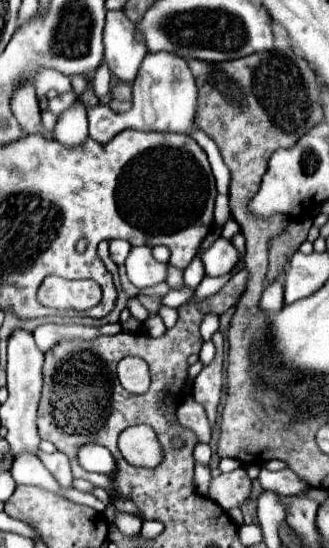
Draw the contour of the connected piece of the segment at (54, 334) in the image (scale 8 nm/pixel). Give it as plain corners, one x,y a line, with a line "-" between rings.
41,324
33,330
35,342
41,348
41,352
51,350
61,340
73,340
73,338
91,338
97,334
119,334
121,324
107,324
101,328
89,328
89,326
57,326
57,324

